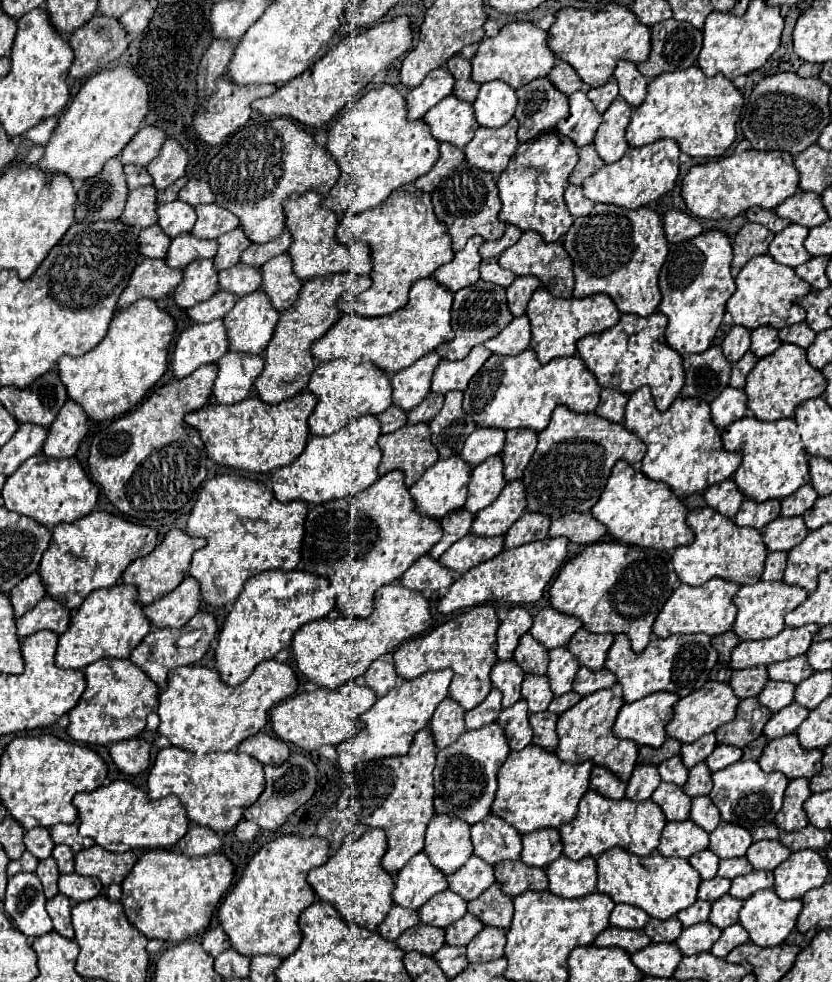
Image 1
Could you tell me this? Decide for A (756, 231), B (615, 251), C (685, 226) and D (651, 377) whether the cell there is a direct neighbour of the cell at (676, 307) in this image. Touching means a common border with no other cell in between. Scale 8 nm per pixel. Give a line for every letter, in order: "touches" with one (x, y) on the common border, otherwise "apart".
A: touches (732, 253)
B: touches (658, 277)
C: touches (685, 240)
D: touches (664, 334)

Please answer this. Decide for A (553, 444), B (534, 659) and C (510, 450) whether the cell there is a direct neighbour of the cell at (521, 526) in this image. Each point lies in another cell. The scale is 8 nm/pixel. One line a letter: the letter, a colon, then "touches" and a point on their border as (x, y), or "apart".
A: touches (540, 513)
B: apart
C: apart

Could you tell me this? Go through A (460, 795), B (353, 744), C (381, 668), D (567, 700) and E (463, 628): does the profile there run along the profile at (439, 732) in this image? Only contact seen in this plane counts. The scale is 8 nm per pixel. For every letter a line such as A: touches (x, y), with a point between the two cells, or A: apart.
A: touches (452, 743)
B: touches (434, 710)
C: apart
D: apart
E: touches (457, 702)

